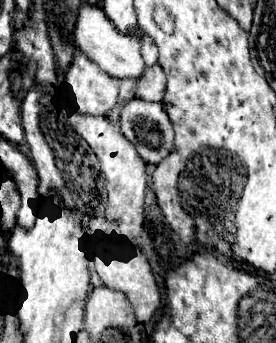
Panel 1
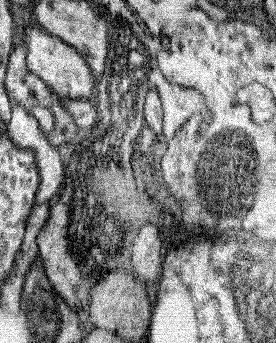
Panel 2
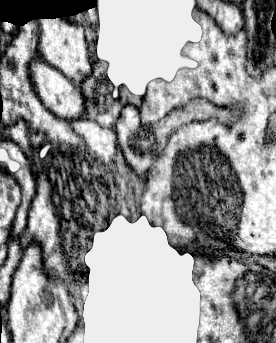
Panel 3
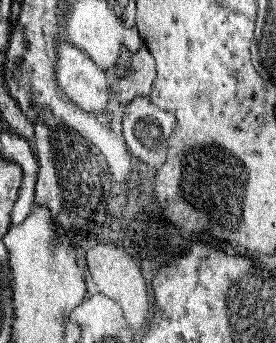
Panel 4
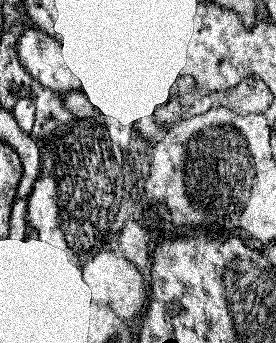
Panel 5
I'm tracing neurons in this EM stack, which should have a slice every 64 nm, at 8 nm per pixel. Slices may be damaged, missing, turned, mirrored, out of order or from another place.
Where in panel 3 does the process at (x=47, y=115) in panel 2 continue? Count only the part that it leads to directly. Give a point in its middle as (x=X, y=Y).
(x=20, y=132)

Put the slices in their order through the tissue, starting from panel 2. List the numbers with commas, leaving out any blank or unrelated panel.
2, 5, 3, 4, 1

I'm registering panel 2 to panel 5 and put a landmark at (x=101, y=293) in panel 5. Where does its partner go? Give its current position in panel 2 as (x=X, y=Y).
(x=112, y=313)

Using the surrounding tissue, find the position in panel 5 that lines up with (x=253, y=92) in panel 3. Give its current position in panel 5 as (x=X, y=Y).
(x=268, y=80)

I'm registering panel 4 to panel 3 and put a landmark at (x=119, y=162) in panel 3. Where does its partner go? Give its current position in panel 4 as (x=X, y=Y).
(x=123, y=146)

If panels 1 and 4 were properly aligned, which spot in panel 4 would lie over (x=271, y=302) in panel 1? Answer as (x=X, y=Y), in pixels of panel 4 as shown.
(x=264, y=296)

